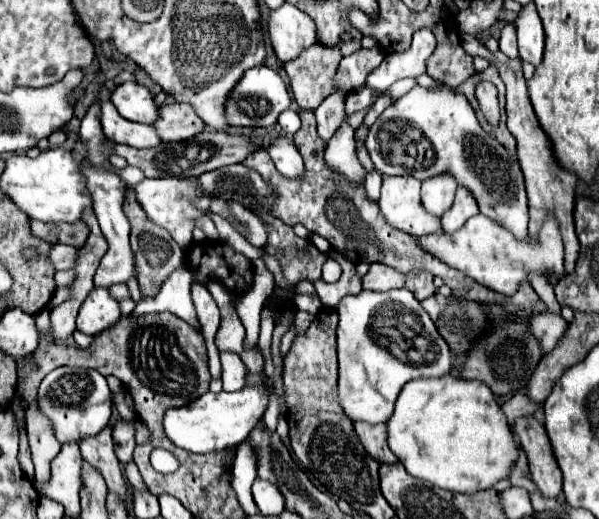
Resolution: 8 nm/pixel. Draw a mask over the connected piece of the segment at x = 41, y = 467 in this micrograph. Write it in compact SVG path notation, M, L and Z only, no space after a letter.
M26 409L26 431L32 451L32 461L36 467L36 481L44 483L50 479L50 461L58 455L60 445L54 437L54 431L50 429L50 423L46 417L42 417L40 411Z

